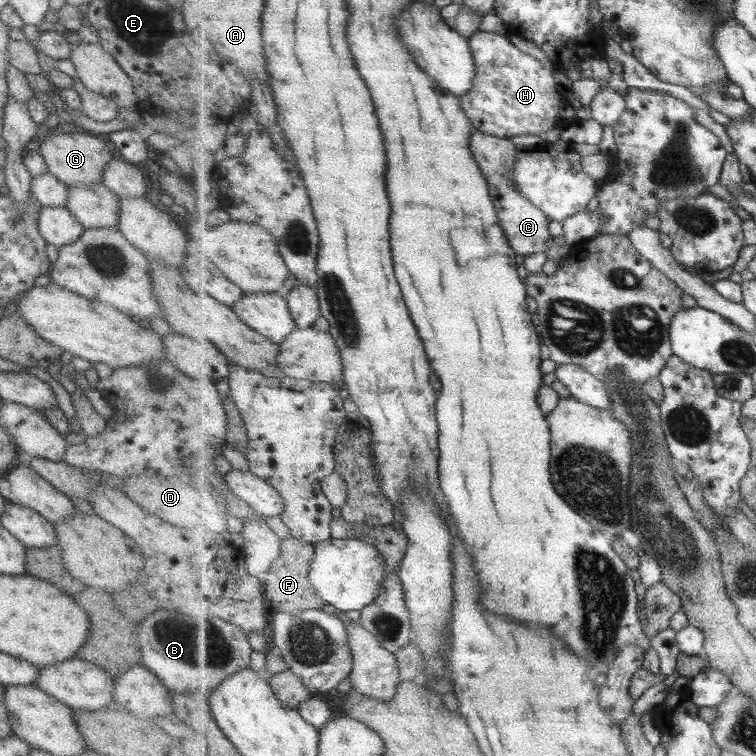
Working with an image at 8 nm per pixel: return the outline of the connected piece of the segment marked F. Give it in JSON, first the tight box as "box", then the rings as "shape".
{"box":[264,531,327,615],"shape":[[[285,531],[282,533],[281,541],[281,554],[265,577],[264,589],[267,601],[271,603],[271,607],[277,613],[285,611],[298,615],[304,610],[320,609],[327,603],[317,595],[316,588],[310,581],[312,562],[316,557],[316,545],[295,538]]]}

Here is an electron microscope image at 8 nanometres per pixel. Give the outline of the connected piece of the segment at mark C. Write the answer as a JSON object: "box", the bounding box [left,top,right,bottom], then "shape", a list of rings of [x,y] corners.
{"box":[472,130,553,254],"shape":[[[474,130],[472,132],[472,151],[480,164],[481,170],[488,179],[493,202],[500,216],[500,226],[508,235],[513,253],[535,254],[547,252],[553,246],[553,235],[550,229],[551,220],[541,207],[538,207],[529,197],[526,197],[510,177],[512,170],[518,164],[518,148],[511,139],[499,138]]]}

